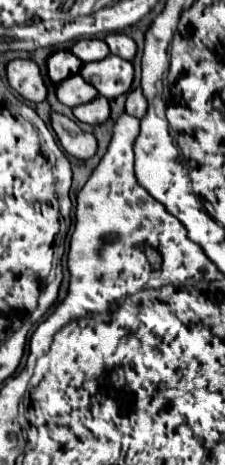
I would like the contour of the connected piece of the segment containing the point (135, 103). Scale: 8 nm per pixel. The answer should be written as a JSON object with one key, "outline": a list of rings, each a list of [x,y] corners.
{"outline":[[[136,87],[134,91],[128,93],[128,99],[126,99],[126,111],[128,113],[132,113],[134,117],[140,119],[146,113],[146,107],[148,107],[148,101],[146,101],[146,97],[144,97],[140,87]]]}

